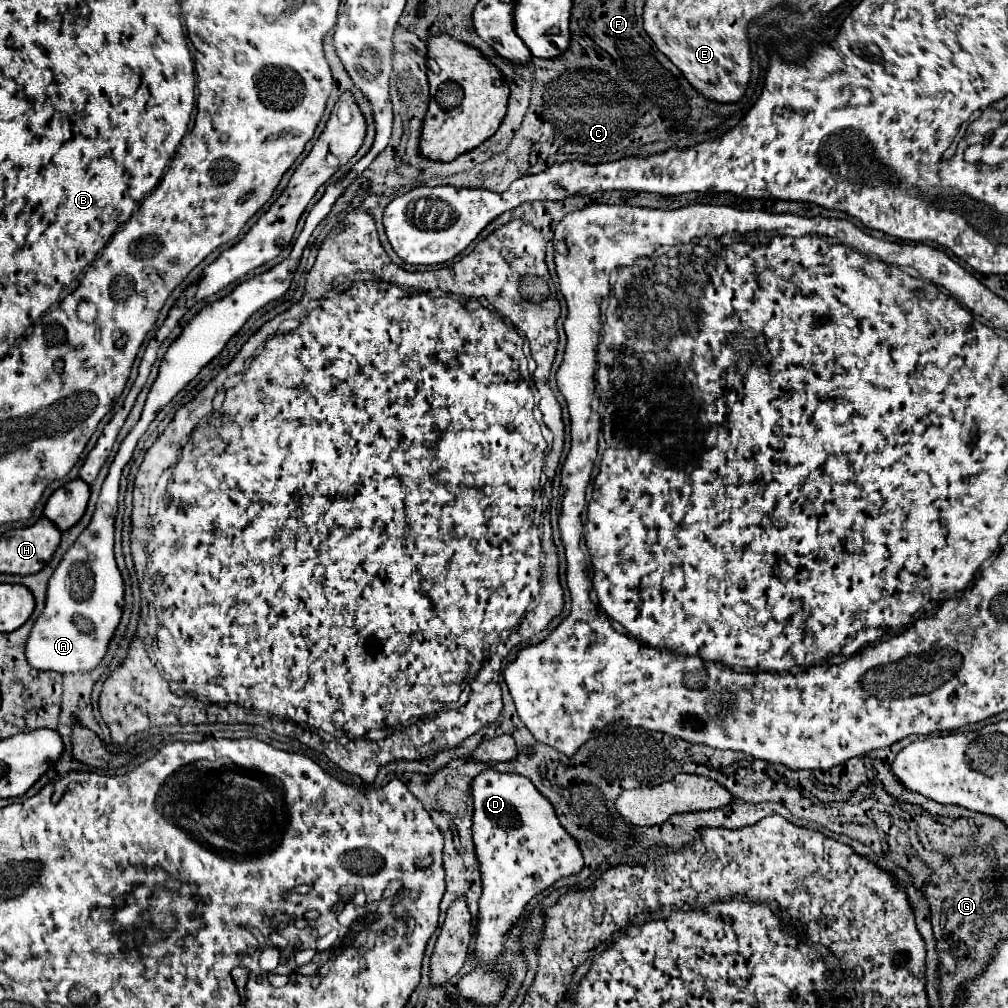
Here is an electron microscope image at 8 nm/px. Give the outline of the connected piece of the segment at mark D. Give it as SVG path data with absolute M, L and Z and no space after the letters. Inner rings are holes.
M484 770L480 772L472 782L472 798L474 798L474 844L476 854L480 862L482 872L482 896L480 896L480 916L478 916L478 930L476 930L476 942L474 942L474 958L476 968L468 974L464 974L456 984L456 994L476 1006L496 1006L504 990L510 984L510 972L502 974L496 970L498 960L504 956L504 938L510 934L514 924L524 916L526 904L546 890L550 884L558 882L560 878L568 878L578 874L584 868L584 856L574 836L570 836L556 812L554 806L534 788L534 784L518 774L510 772L496 772L496 770ZM534 876L540 876L540 880L534 880Z

